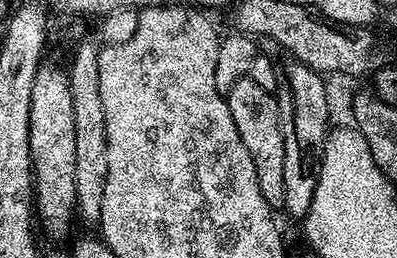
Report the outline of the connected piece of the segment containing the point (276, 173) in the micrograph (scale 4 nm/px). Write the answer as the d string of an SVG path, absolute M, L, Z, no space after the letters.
M239 80L231 86L227 99L235 130L239 130L239 138L243 138L243 146L247 146L251 162L255 162L255 178L259 178L259 190L263 198L267 198L267 202L275 210L284 209L283 166L287 141L277 96L255 81Z

